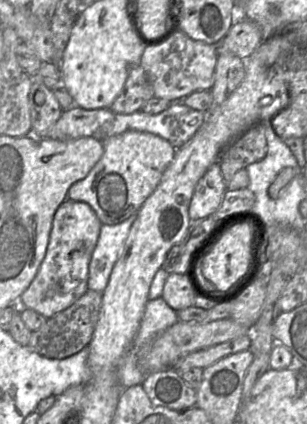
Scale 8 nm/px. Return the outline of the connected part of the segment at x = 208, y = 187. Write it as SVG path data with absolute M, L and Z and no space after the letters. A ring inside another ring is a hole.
M220 163L210 166L203 177L198 181L189 205L191 221L203 219L216 212L226 191L226 182L223 179Z

